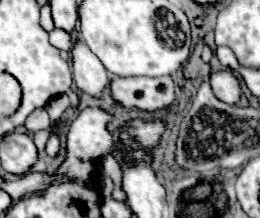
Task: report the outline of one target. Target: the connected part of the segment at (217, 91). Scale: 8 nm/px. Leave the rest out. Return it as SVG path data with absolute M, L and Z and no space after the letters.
M220 70L210 74L210 86L212 92L218 100L226 104L238 104L242 90L240 90L240 80L230 72L230 70Z

